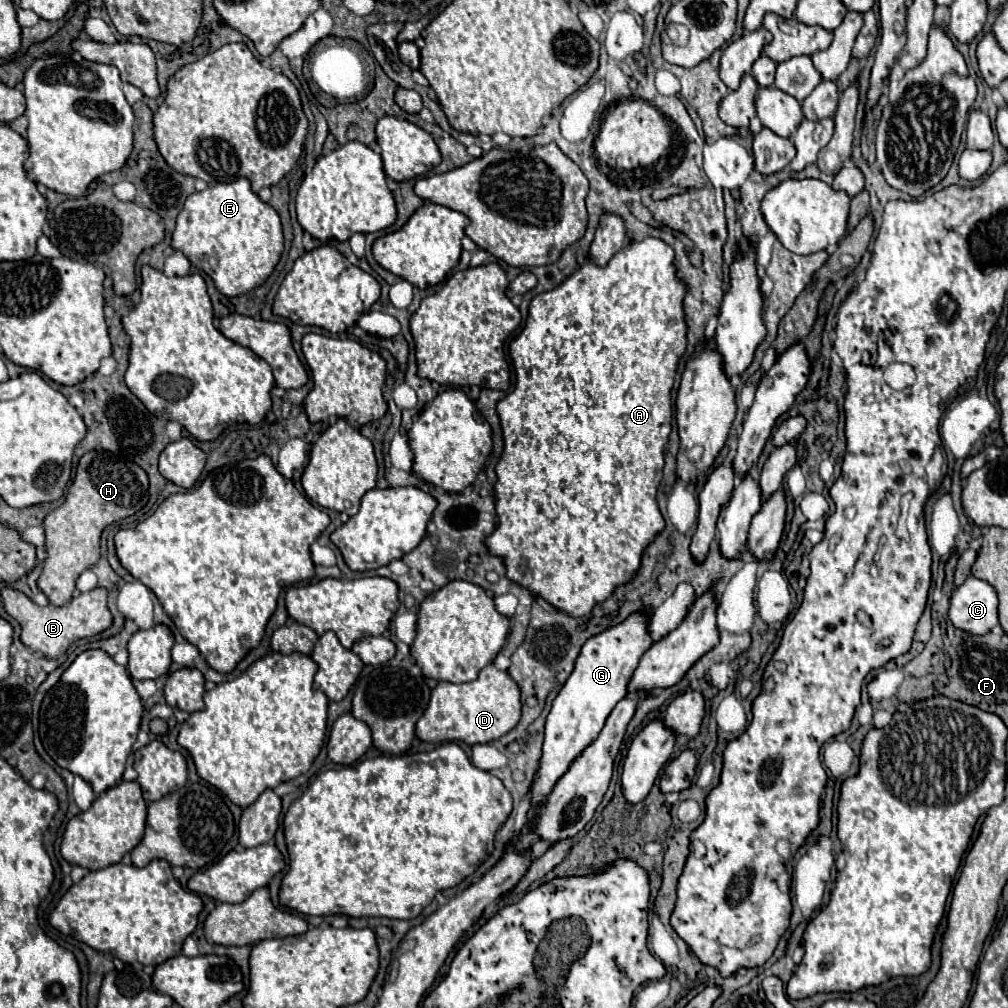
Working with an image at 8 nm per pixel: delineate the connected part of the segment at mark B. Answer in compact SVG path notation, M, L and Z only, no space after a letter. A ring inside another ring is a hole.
M10 587L2 589L2 603L4 603L6 613L10 617L14 617L20 623L20 627L22 627L20 641L28 649L32 649L36 653L42 653L48 659L58 659L60 655L66 653L66 649L76 639L98 635L98 633L102 633L104 629L108 629L112 625L112 615L108 611L106 599L108 599L106 589L96 587L92 591L74 595L72 601L62 605L62 607L54 607L54 605L40 607L40 605L32 603L24 593L20 593L16 589L10 589Z

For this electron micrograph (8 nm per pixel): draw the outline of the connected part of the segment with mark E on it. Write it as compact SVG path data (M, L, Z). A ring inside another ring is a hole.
M236 179L232 183L218 183L200 193L192 193L176 219L176 229L172 235L172 247L180 249L194 267L202 269L212 277L216 289L226 297L236 297L262 285L274 271L282 249L282 225L278 213L250 189L248 179Z

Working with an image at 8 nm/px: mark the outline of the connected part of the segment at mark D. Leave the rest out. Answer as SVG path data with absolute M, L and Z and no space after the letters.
M486 665L470 683L438 683L432 689L428 707L416 723L416 737L428 743L462 741L466 745L490 743L506 735L520 721L520 689L506 671Z

